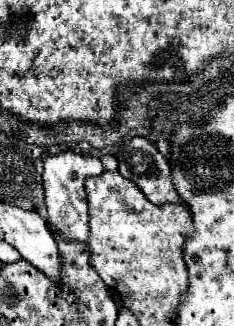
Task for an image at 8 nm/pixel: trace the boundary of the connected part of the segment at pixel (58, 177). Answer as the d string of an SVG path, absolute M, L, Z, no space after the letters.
M65 149L61 153L49 155L43 163L43 191L45 191L45 205L53 219L49 219L51 227L65 239L73 241L87 241L89 237L89 215L85 203L85 187L83 181L87 175L103 173L103 165L97 157L89 157L83 153L75 153L73 149Z

